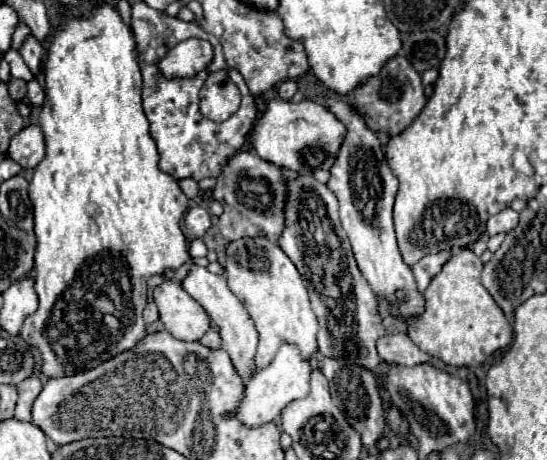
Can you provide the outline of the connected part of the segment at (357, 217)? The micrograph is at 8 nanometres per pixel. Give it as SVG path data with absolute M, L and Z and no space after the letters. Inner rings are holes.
M298 78L298 92L294 94L292 100L300 102L304 98L328 108L346 126L344 144L340 146L336 164L330 168L330 180L326 186L336 194L336 198L340 202L342 228L348 234L348 240L352 244L352 250L354 250L362 276L368 280L370 288L380 296L394 294L396 290L406 292L406 300L400 304L394 304L388 312L400 316L402 320L406 320L406 316L420 314L424 310L424 298L416 290L412 268L408 264L404 264L404 260L402 260L402 254L396 244L394 224L392 224L392 206L394 206L394 196L398 190L398 180L392 174L392 170L384 158L378 136L366 126L364 118L358 116L350 108L350 104L336 100L332 96L322 96L318 92L318 86L312 80Z

